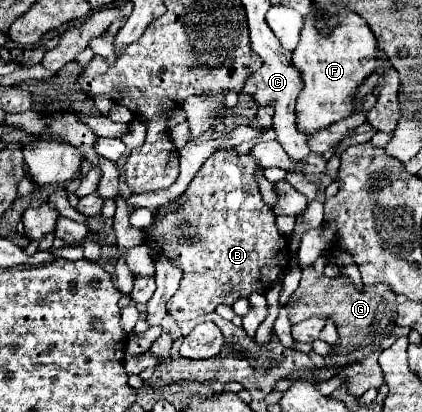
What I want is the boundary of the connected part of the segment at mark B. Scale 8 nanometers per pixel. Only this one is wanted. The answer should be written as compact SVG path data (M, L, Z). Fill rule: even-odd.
M234 147L216 149L206 159L200 173L190 183L190 187L176 199L176 203L180 203L180 209L166 213L164 217L154 217L152 223L144 229L144 243L150 247L150 257L156 259L164 255L184 273L178 291L168 301L168 313L176 321L190 321L204 313L212 313L220 303L234 305L236 299L240 297L248 299L252 293L264 295L270 287L282 283L290 261L288 239L278 233L276 215L262 201L256 181L258 169L260 163L252 155L240 155L236 153ZM188 201L202 201L202 205L196 209L196 221L190 227L188 227Z

